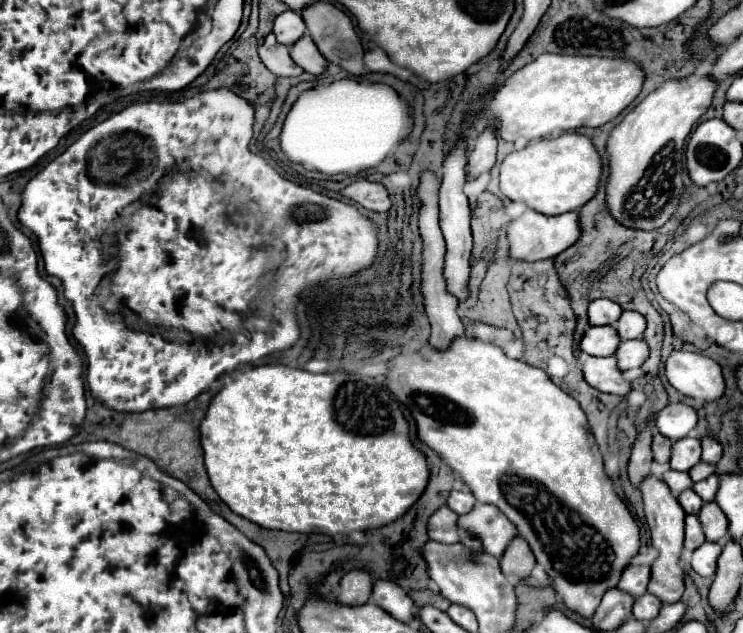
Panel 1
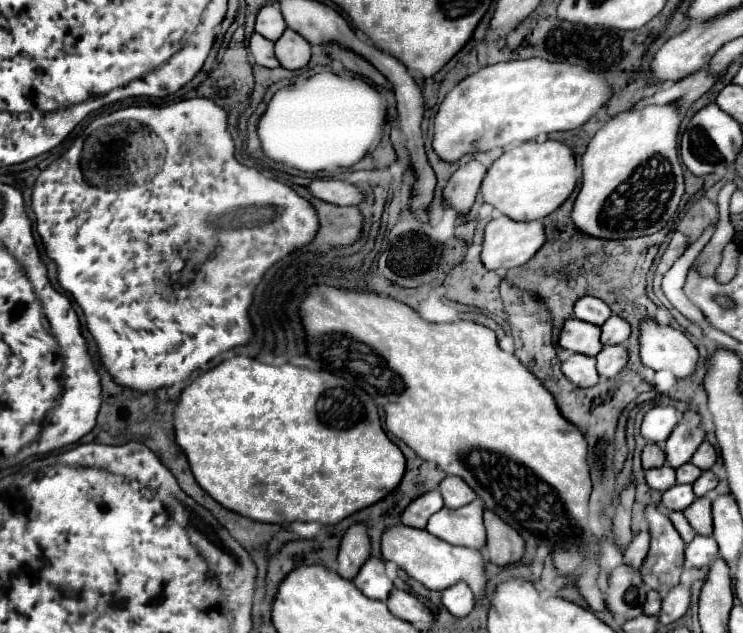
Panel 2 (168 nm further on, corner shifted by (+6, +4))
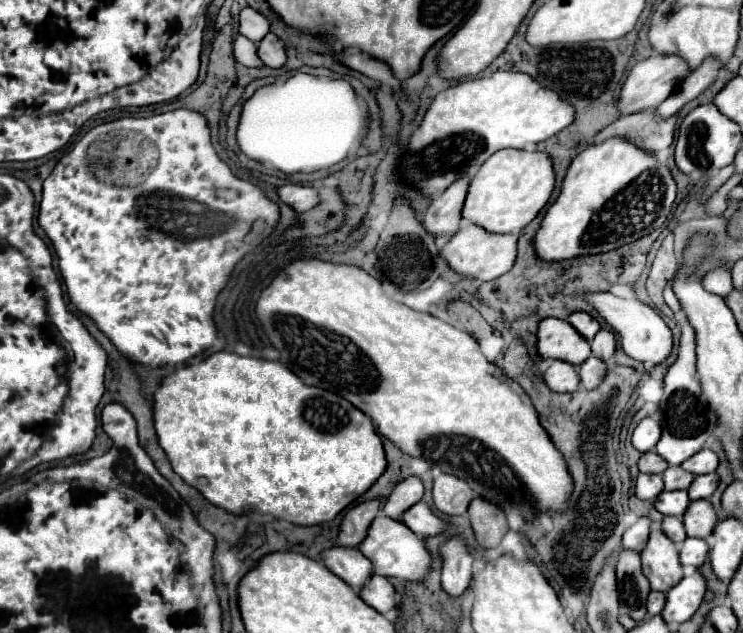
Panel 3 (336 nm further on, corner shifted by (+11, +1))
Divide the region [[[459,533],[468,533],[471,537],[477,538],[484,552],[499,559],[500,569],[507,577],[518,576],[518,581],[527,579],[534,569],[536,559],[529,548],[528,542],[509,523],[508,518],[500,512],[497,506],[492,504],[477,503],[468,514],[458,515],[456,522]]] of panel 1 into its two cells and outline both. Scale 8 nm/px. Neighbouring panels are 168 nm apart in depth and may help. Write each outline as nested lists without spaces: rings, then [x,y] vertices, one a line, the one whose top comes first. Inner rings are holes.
[[[477,503],[468,514],[458,515],[456,522],[459,533],[468,533],[477,538],[484,552],[497,559],[518,531],[508,518],[492,504]]]
[[[517,535],[509,541],[499,558],[500,569],[507,577],[518,576],[518,581],[527,579],[534,569],[536,559],[523,536]]]

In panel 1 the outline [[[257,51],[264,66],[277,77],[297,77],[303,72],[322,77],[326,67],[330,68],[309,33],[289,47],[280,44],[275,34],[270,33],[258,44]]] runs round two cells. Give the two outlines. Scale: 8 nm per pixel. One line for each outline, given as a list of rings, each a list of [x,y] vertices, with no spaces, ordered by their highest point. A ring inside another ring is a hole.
[[[273,33],[264,37],[257,51],[264,66],[277,77],[297,77],[304,72],[289,56],[289,47],[280,44]]]
[[[305,33],[296,40],[292,46],[289,46],[289,56],[292,60],[304,70],[313,75],[322,77],[326,67],[330,68],[330,64],[320,55],[318,47],[312,41],[309,33]]]

